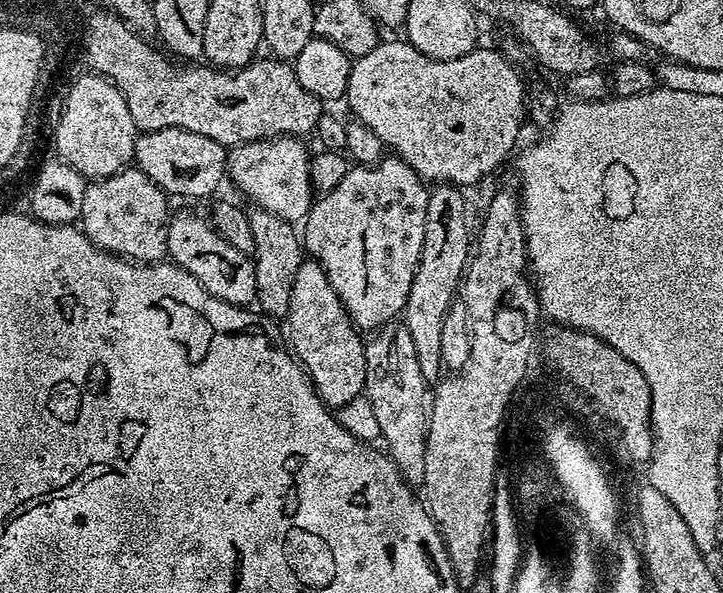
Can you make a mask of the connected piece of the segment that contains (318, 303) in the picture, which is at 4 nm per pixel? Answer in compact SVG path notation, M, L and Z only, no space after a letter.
M313 258L305 259L304 264L298 266L286 323L289 340L287 343L304 371L308 373L308 379L315 386L316 394L324 399L329 409L337 410L336 408L350 403L356 395L364 392L365 337L360 337L363 335L352 323L352 317L340 300L323 265Z

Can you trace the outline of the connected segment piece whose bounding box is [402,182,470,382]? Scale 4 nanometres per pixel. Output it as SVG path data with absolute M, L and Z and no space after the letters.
M440 182L429 191L428 209L426 210L426 234L422 242L422 254L414 274L414 282L410 282L410 294L406 298L406 306L402 313L402 322L410 330L410 338L414 338L414 354L418 354L418 370L422 370L425 381L436 382L442 376L442 322L453 300L457 299L458 289L470 259L470 242L468 246L468 204L464 201L463 187L453 183Z

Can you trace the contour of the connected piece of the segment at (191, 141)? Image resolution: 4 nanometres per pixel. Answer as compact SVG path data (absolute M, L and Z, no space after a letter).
M162 128L137 135L134 164L165 194L208 196L226 180L228 153L225 145L214 142L214 138L206 138L206 134L188 132L185 128Z

